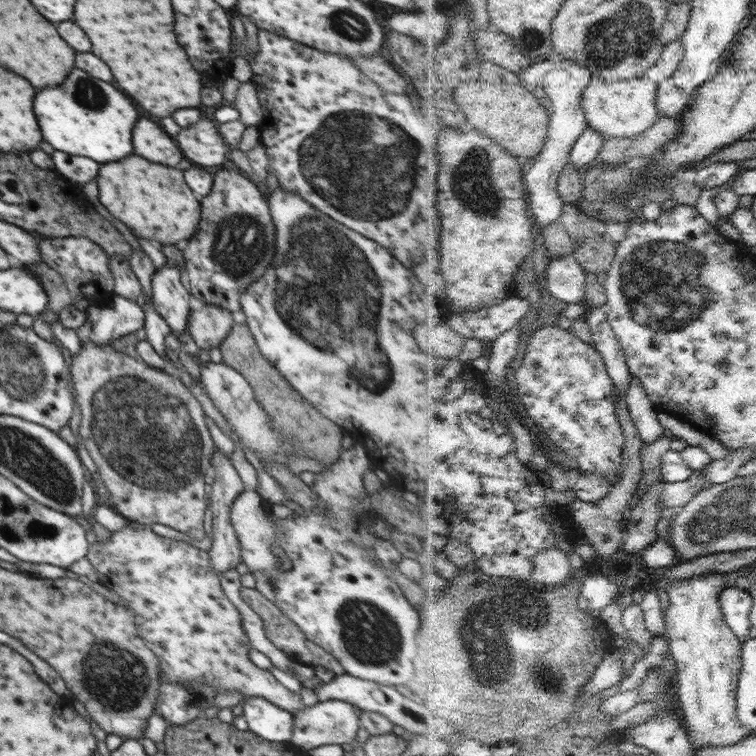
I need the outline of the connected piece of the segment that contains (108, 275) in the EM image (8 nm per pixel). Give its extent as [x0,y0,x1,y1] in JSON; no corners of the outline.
[37,236,115,302]

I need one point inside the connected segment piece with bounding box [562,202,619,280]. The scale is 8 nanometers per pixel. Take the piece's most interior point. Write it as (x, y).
(597, 250)

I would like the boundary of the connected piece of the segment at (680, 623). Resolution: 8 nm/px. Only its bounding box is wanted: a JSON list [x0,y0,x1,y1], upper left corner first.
[667,572,754,748]

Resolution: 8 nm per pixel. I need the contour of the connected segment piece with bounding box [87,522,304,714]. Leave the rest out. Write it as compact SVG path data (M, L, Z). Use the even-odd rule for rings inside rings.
M129 523L115 530L108 540L91 544L87 558L96 570L97 582L121 596L124 606L134 613L140 636L158 657L159 674L163 679L171 682L201 680L211 686L216 694L236 691L242 694L243 700L252 696L264 698L292 714L304 707L300 693L290 691L270 670L260 669L250 661L248 652L253 646L242 626L242 615L223 591L221 577L212 566L210 553L186 541L162 537L154 533L150 526L132 528Z

